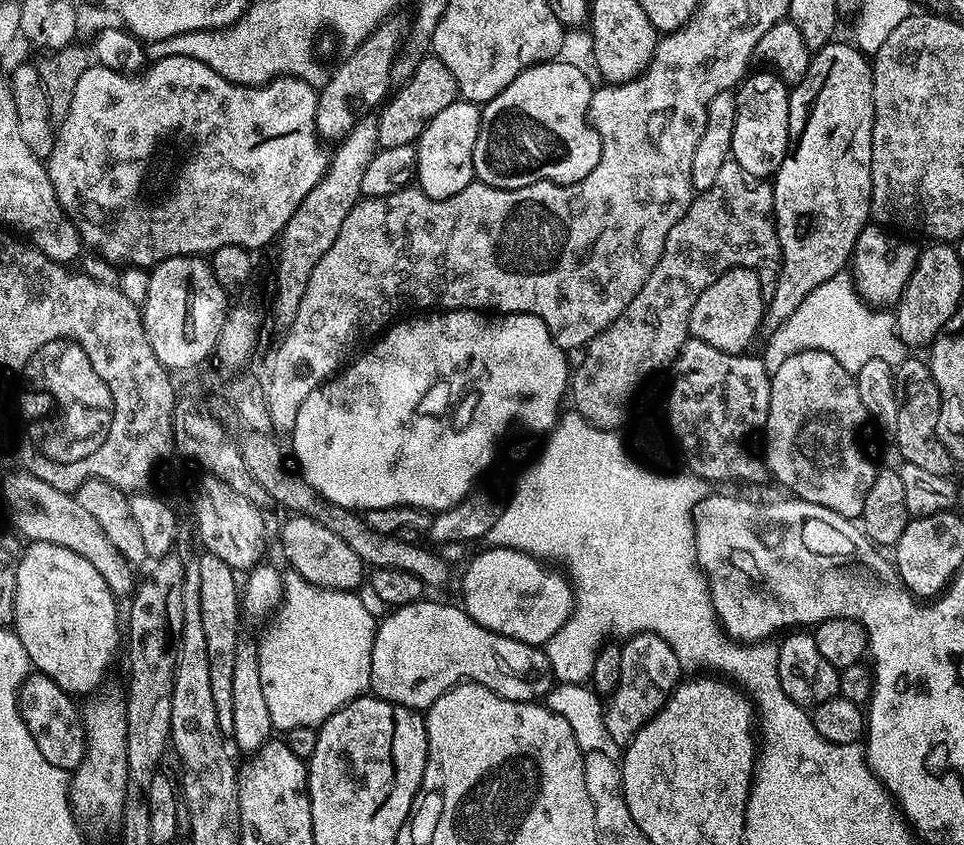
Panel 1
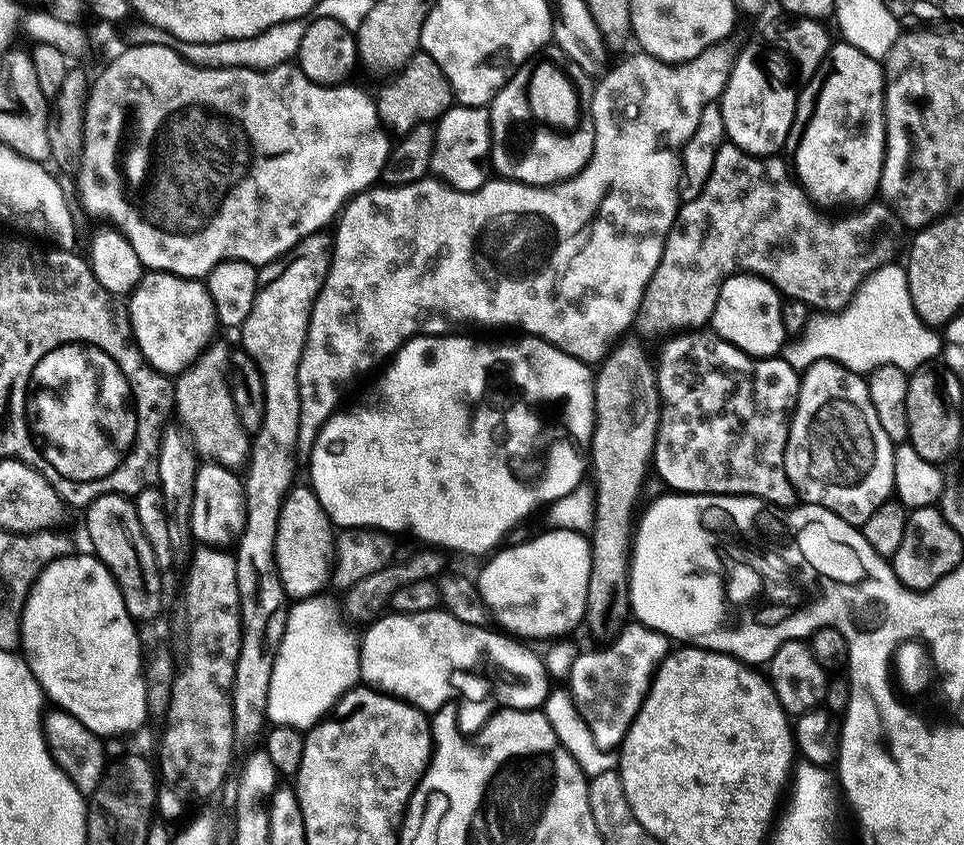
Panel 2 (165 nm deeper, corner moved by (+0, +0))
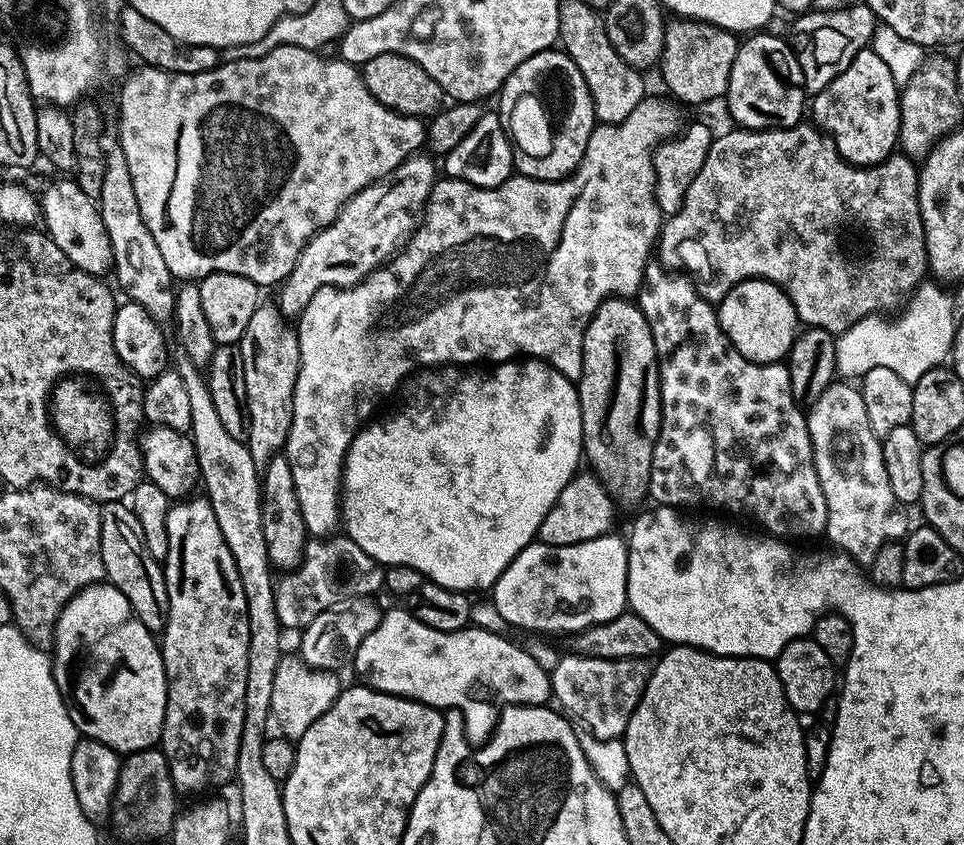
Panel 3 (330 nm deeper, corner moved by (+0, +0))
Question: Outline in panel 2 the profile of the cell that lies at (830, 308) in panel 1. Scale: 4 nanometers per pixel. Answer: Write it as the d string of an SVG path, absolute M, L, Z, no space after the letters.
M893 262L882 264L878 271L872 272L860 284L860 289L852 295L845 308L831 314L812 314L808 325L804 328L800 340L785 343L782 349L782 358L794 369L803 370L809 368L819 360L833 360L851 372L867 374L878 366L898 366L905 370L923 368L935 356L939 357L942 352L942 336L933 325L928 324L914 310L914 302L910 302L910 286L908 285L908 269L903 263Z

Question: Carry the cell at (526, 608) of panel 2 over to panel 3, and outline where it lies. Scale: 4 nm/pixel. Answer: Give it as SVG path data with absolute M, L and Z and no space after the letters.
M609 534L594 538L590 542L578 542L570 546L550 546L549 544L539 542L530 543L512 559L510 566L506 566L504 573L492 585L490 595L492 595L490 596L490 603L496 607L497 617L503 623L505 620L506 623L513 624L516 628L525 628L528 634L548 634L544 632L564 632L563 634L571 634L580 632L583 628L589 628L595 624L610 622L614 618L621 616L628 608L628 545L625 537L623 535L620 537L615 536L615 534Z

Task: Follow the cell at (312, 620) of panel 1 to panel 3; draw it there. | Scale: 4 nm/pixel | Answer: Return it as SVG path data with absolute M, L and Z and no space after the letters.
M281 655L278 674L274 674L272 695L271 719L275 727L277 724L281 728L277 729L289 740L299 741L300 736L306 734L306 730L310 730L310 726L318 718L322 718L322 714L326 714L326 710L330 710L330 706L340 695L342 683L340 684L338 676L335 671L312 668L299 655Z

